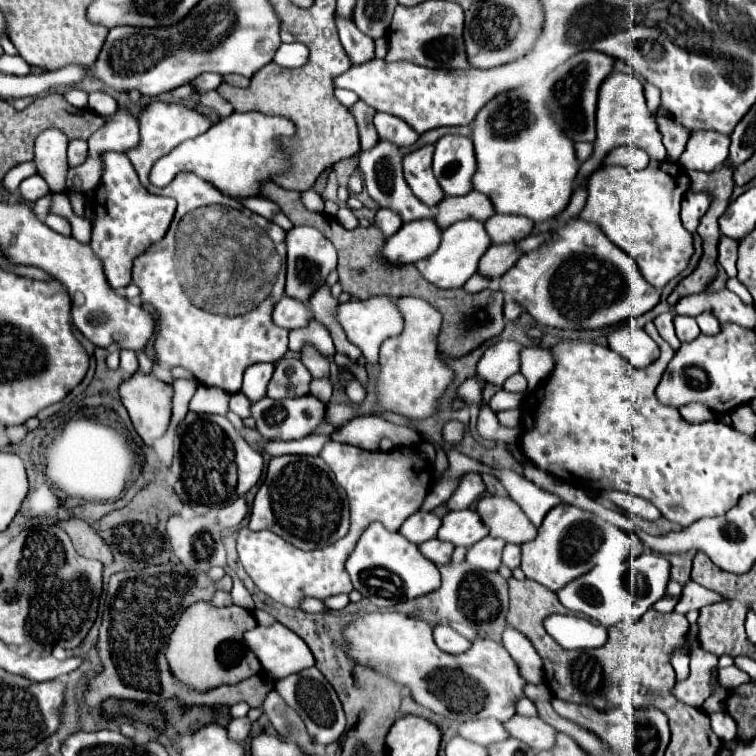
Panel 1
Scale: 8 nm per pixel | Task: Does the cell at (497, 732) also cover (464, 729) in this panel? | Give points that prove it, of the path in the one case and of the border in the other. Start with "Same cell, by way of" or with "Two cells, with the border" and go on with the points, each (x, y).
Same cell, by way of (480, 732)

